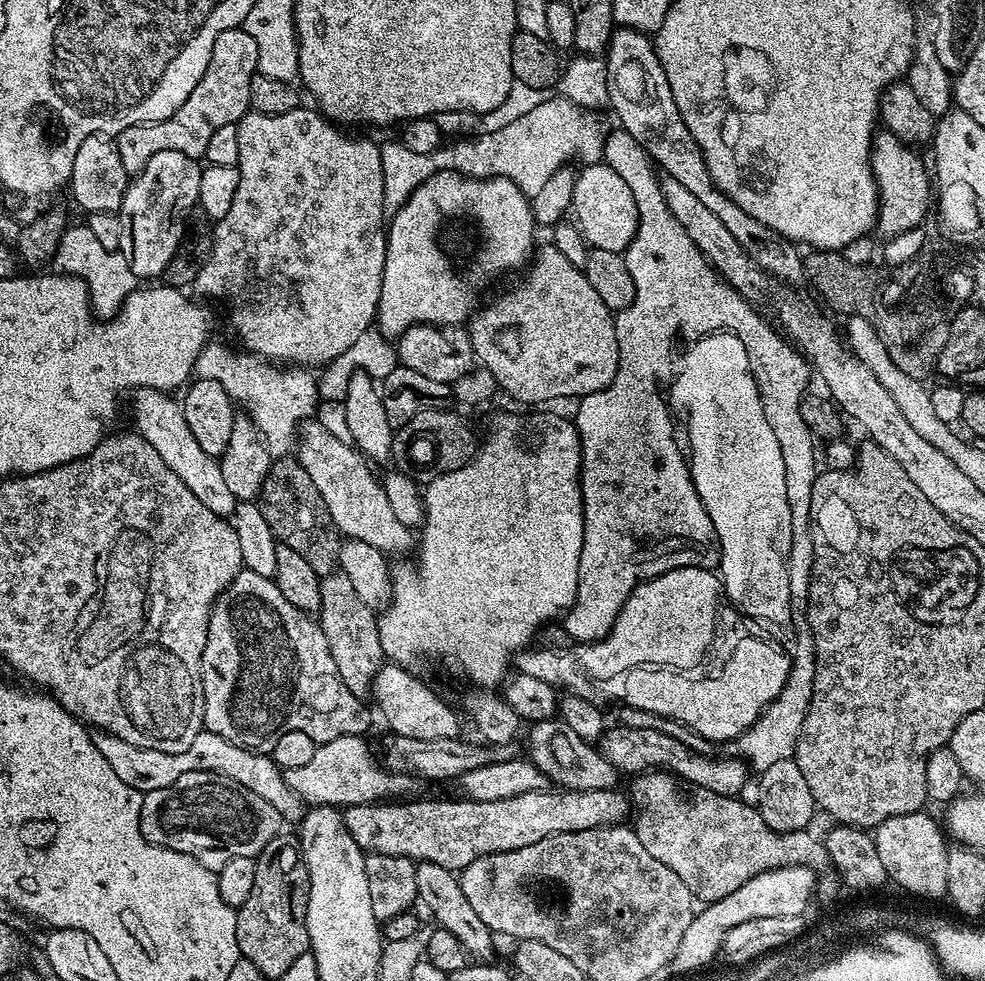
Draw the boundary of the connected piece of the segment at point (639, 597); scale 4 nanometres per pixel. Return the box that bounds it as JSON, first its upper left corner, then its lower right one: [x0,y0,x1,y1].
[580,566,790,742]

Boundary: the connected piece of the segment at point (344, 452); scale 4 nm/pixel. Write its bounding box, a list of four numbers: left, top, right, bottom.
[298,418,414,552]

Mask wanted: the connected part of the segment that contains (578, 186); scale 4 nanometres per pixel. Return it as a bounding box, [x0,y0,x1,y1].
[574,162,640,253]

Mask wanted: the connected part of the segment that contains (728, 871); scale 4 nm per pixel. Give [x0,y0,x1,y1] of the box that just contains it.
[630,770,831,905]

